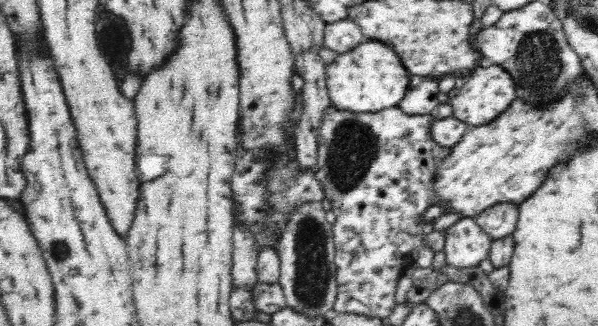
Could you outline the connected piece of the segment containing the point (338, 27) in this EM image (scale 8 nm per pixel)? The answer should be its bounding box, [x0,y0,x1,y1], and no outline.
[324,19,368,54]

